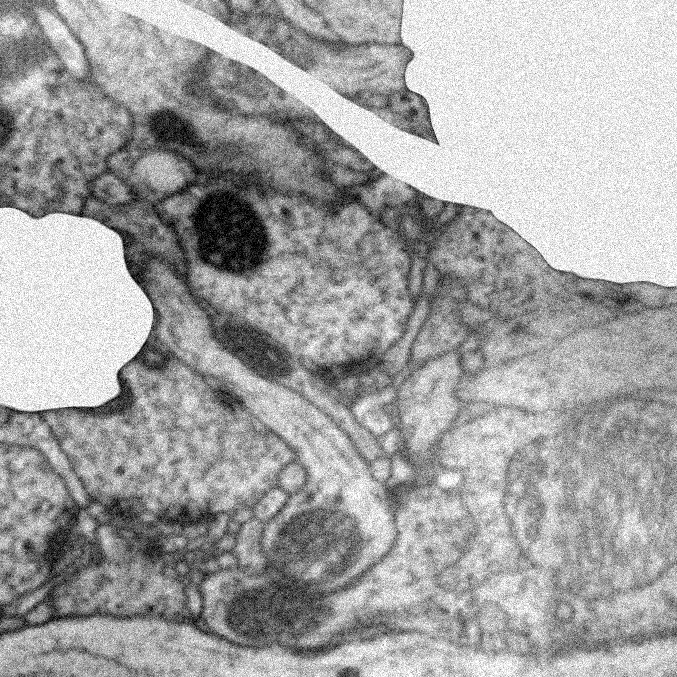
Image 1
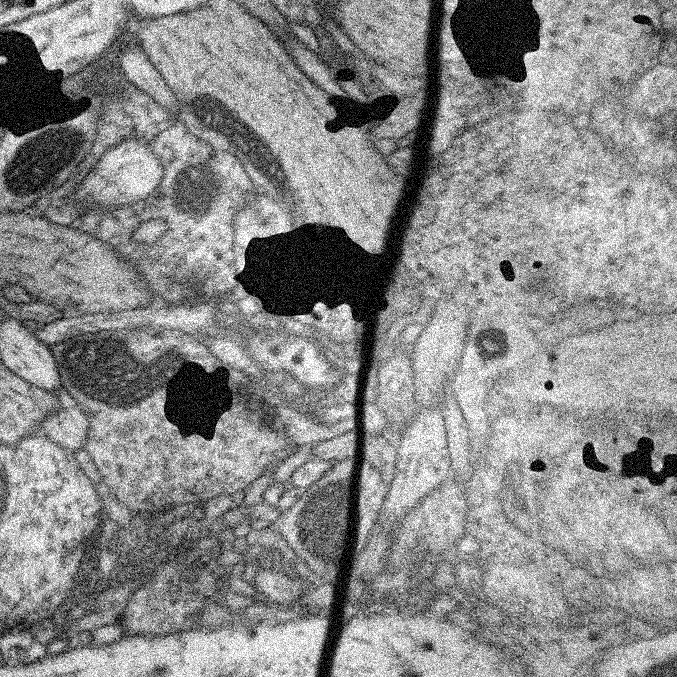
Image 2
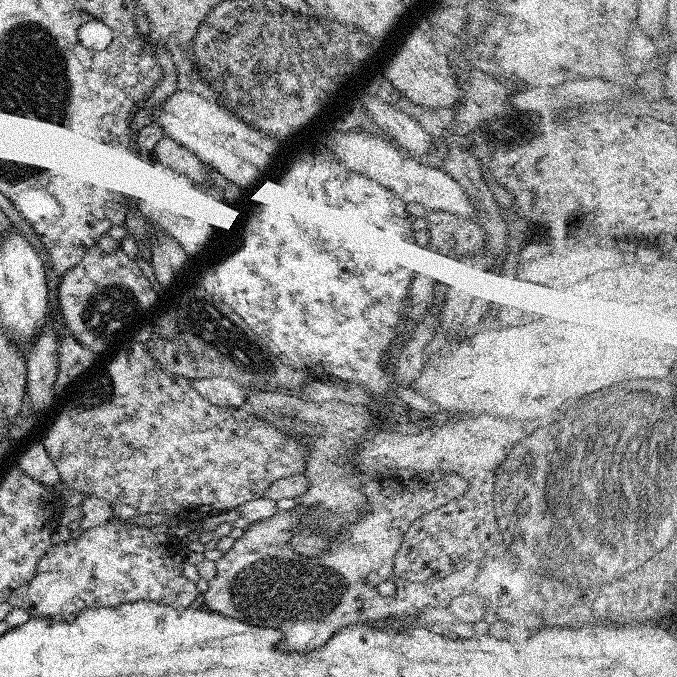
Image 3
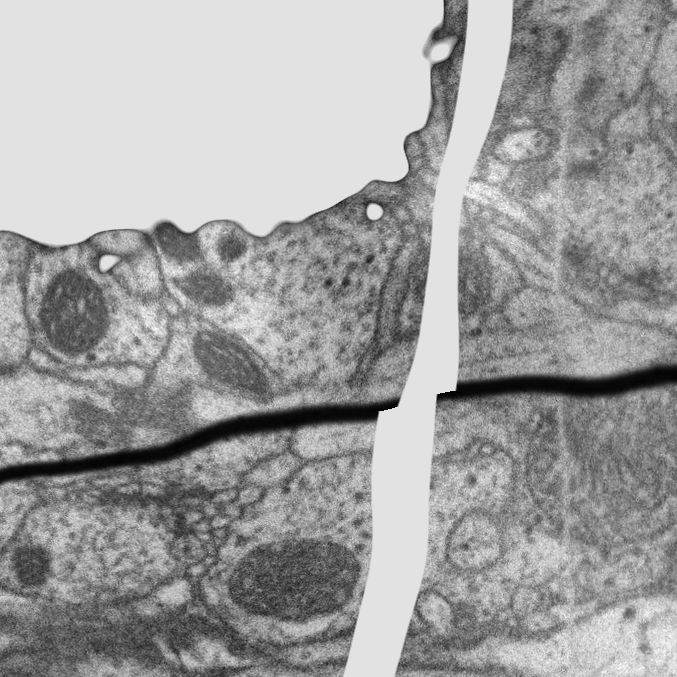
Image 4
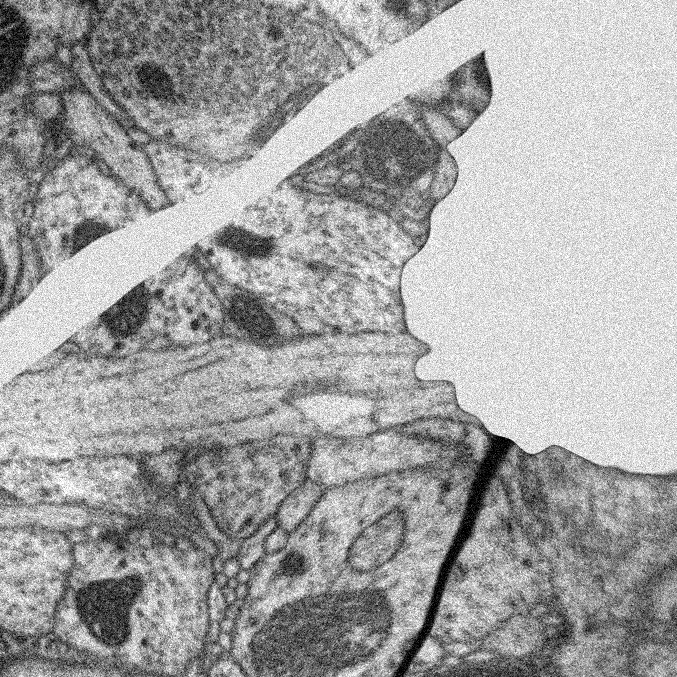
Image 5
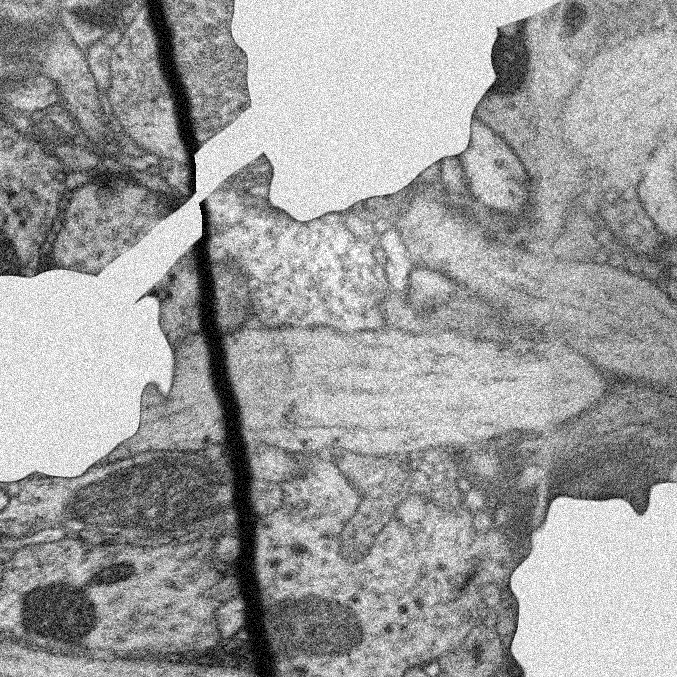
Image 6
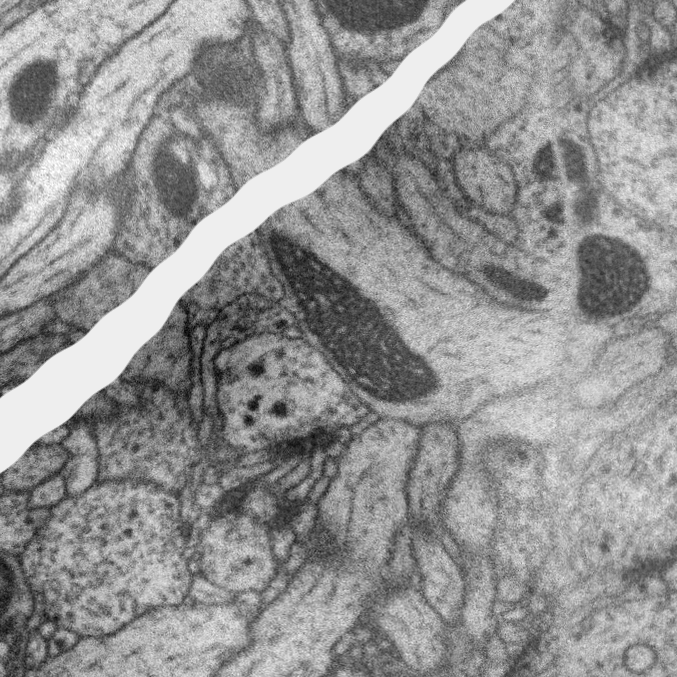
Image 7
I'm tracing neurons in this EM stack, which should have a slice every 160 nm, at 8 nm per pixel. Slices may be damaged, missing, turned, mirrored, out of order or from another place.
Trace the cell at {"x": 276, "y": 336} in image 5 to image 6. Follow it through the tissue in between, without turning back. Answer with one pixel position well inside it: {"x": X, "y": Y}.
{"x": 227, "y": 297}

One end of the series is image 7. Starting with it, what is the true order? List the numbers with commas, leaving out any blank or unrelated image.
7, 2, 1, 3, 4, 5, 6

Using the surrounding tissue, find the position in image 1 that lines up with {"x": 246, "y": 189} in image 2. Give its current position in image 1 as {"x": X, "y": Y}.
{"x": 205, "y": 205}

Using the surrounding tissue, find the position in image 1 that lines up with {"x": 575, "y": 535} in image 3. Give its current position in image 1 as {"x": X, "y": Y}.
{"x": 589, "y": 545}

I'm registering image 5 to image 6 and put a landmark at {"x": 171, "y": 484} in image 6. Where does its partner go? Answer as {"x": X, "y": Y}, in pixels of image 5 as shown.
{"x": 161, "y": 489}

